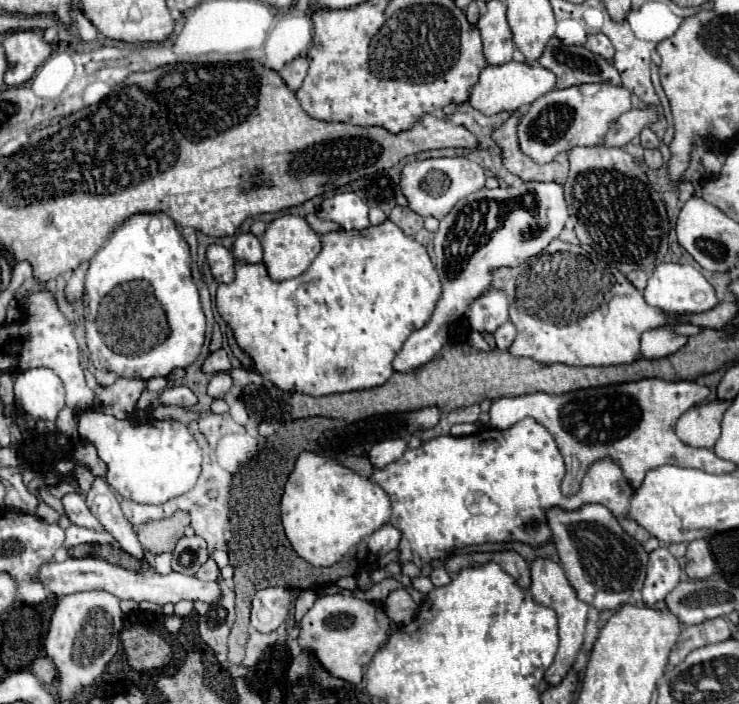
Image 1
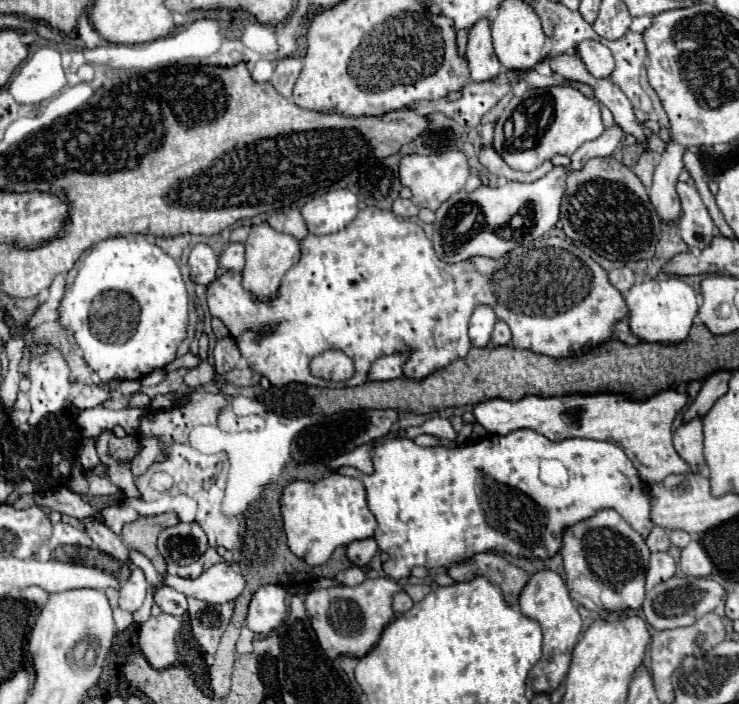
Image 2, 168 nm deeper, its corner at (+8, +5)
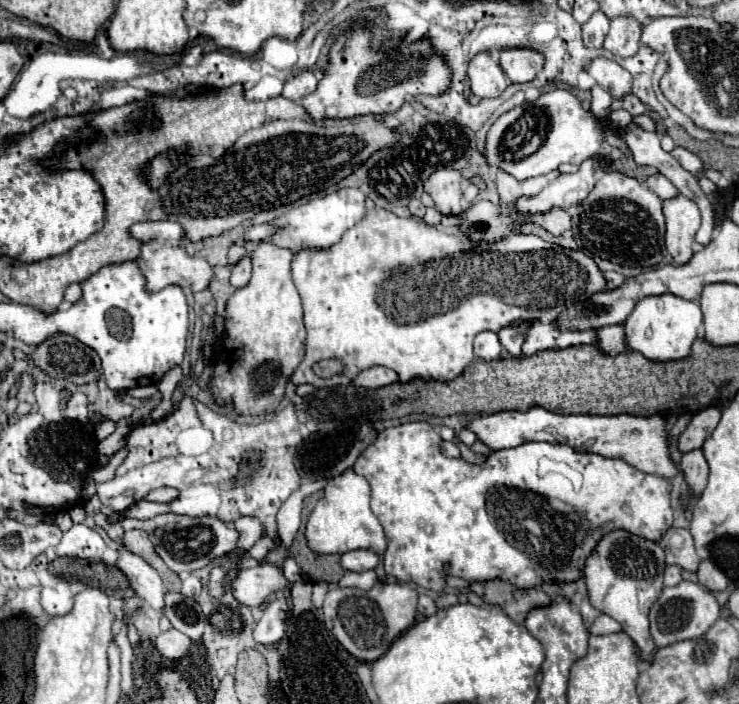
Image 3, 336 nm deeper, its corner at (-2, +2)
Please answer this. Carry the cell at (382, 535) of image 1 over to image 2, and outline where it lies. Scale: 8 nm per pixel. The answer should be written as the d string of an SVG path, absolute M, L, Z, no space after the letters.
M366 538L366 540L356 540L352 544L346 546L346 556L352 562L352 566L360 566L364 568L372 556L378 552L378 544L374 538Z

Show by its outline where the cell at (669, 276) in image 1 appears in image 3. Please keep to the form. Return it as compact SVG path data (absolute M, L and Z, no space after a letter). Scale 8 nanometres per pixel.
M666 293L666 295L644 297L626 319L624 331L626 331L626 343L632 351L638 351L648 359L674 361L690 355L700 325L702 325L702 311L696 301L688 301L672 293Z

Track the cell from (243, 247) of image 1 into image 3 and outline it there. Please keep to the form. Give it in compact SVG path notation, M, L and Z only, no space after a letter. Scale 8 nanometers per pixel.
M242 257L236 265L232 265L230 283L232 283L234 287L244 287L244 285L250 281L250 273L252 273L250 257Z

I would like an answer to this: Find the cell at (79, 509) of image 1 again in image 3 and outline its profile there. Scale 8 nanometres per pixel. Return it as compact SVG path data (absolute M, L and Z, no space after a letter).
M122 545L120 547L120 557L118 557L116 565L130 579L130 585L132 585L134 593L142 601L146 601L154 609L162 609L164 607L166 587L164 587L162 579L158 577L158 573L140 555L128 551Z

